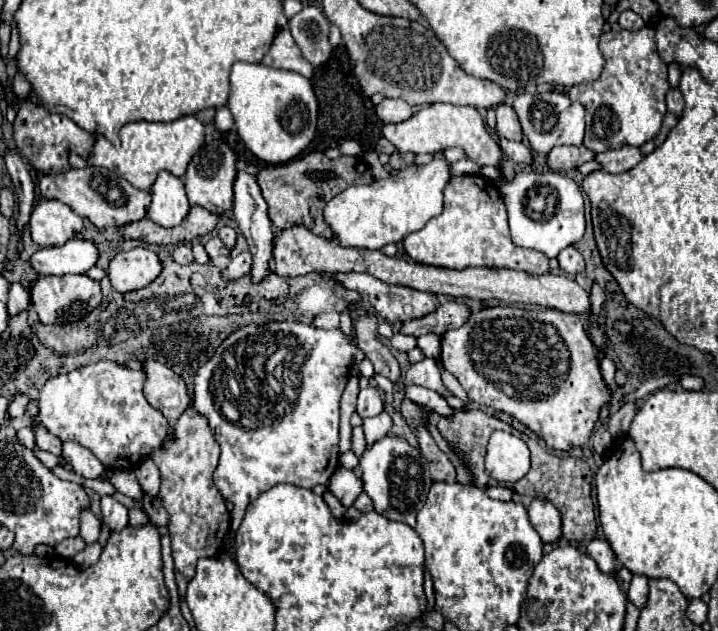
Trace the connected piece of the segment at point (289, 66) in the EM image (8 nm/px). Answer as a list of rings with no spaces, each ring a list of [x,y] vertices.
[[[280,30],[272,42],[270,52],[264,56],[262,64],[280,70],[292,70],[306,78],[312,78],[312,66],[304,60],[300,48],[296,46],[290,30]]]

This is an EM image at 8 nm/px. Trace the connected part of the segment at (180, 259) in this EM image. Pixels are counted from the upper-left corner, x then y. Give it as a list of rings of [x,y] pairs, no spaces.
[[[178,244],[178,246],[174,248],[172,258],[174,258],[178,264],[188,264],[190,260],[194,260],[194,258],[192,258],[192,246],[190,246],[190,244]]]

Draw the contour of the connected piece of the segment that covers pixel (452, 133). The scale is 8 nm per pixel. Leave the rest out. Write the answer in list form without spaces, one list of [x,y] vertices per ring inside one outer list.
[[[428,104],[414,112],[408,120],[398,124],[384,124],[382,136],[390,140],[398,152],[412,152],[412,154],[436,154],[446,148],[460,146],[466,150],[468,158],[478,162],[480,166],[500,166],[502,150],[494,138],[484,128],[484,120],[474,106],[456,106],[456,104]]]

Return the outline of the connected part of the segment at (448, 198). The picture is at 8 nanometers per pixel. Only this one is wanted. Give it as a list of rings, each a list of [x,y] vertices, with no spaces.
[[[454,176],[444,192],[444,210],[440,216],[430,218],[428,224],[404,238],[406,254],[420,264],[442,266],[442,268],[510,268],[524,270],[530,274],[546,274],[548,258],[540,252],[518,248],[508,230],[506,208],[502,196],[492,180],[482,176]]]

